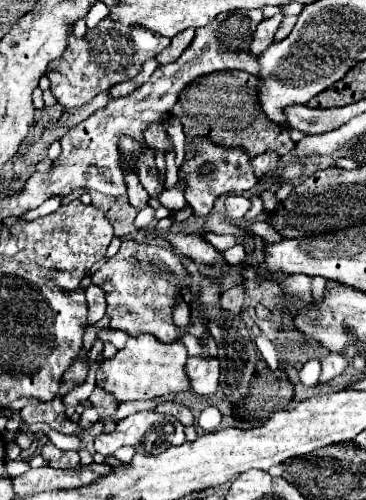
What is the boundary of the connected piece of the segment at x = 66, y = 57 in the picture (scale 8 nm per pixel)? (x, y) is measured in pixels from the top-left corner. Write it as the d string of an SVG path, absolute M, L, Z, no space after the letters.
M104 18L100 24L92 30L86 30L82 38L74 36L74 32L68 34L68 46L56 62L48 64L46 76L50 80L50 88L56 96L56 100L72 110L76 106L82 106L90 102L96 94L102 90L108 90L110 86L134 78L142 64L158 56L166 46L170 44L168 38L160 38L160 34L152 34L150 30L144 30L140 26L120 26L114 18Z

